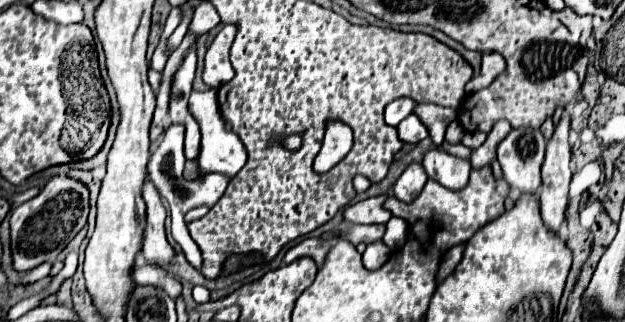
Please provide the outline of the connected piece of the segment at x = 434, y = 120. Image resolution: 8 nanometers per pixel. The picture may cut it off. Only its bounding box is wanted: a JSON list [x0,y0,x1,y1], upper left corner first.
[413,103,458,146]

